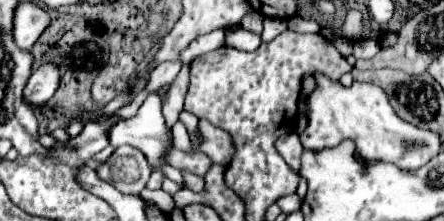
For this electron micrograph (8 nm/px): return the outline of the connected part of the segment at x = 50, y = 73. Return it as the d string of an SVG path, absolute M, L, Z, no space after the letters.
M53 62L41 64L29 78L27 86L25 86L25 100L31 102L33 106L41 106L45 104L49 98L53 98L53 94L57 92L61 84L61 72L59 66L55 66Z

